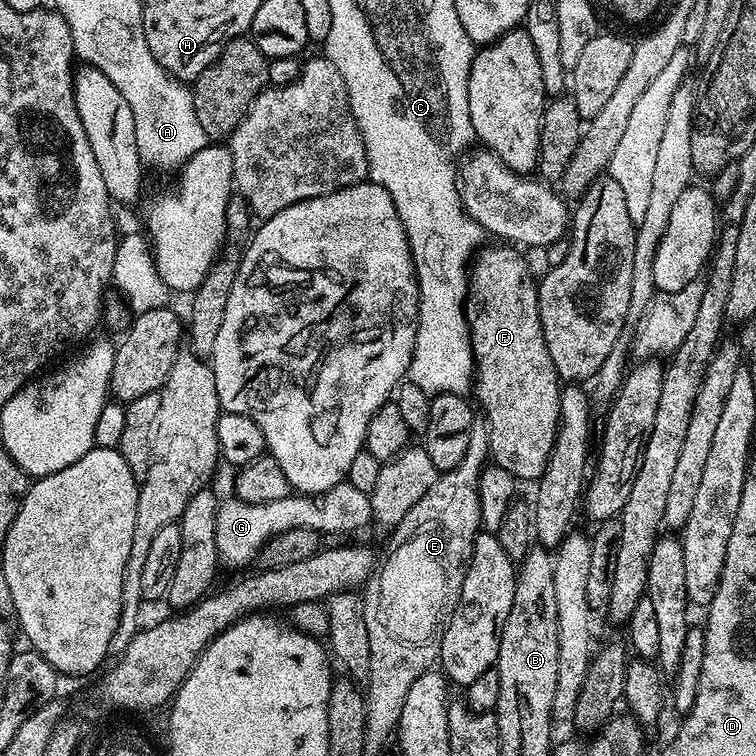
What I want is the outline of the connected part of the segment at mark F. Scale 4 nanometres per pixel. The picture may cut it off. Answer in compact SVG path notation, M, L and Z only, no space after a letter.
M504 242L494 244L493 248L484 246L475 253L468 276L467 299L471 303L467 305L466 315L468 330L472 333L475 403L478 408L480 403L481 410L485 412L491 463L502 470L510 470L517 481L536 482L550 462L550 450L554 450L560 417L561 378L550 358L550 350L546 350L540 303L536 297L538 284L534 276L532 280L532 272L524 261L525 253Z

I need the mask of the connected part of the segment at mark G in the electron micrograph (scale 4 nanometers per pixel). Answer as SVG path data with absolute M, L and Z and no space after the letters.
M345 482L334 485L330 491L322 492L319 496L290 494L265 504L235 498L221 499L216 509L214 542L218 546L218 558L223 567L244 568L259 557L270 538L286 530L305 528L321 534L329 532L332 536L344 536L347 532L356 532L372 523L371 495Z

